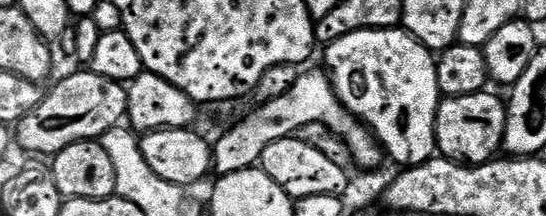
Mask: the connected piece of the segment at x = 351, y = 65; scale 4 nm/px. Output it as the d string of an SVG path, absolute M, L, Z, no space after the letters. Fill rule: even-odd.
M405 29L389 31L358 31L349 33L337 41L326 44L326 70L331 77L337 97L358 115L375 133L384 152L400 168L416 167L429 161L436 154L435 126L437 109L441 102L441 92L437 81L436 56L427 50L426 45L418 43Z

